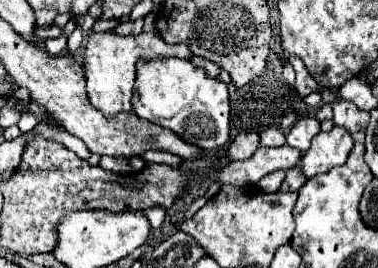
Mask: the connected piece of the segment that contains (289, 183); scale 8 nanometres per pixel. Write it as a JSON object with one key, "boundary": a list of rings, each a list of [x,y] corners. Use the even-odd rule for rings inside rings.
{"boundary":[[[294,165],[290,171],[286,171],[286,179],[282,181],[280,191],[286,191],[286,193],[288,193],[288,191],[298,191],[304,183],[306,183],[306,177],[302,175],[300,167]]]}

